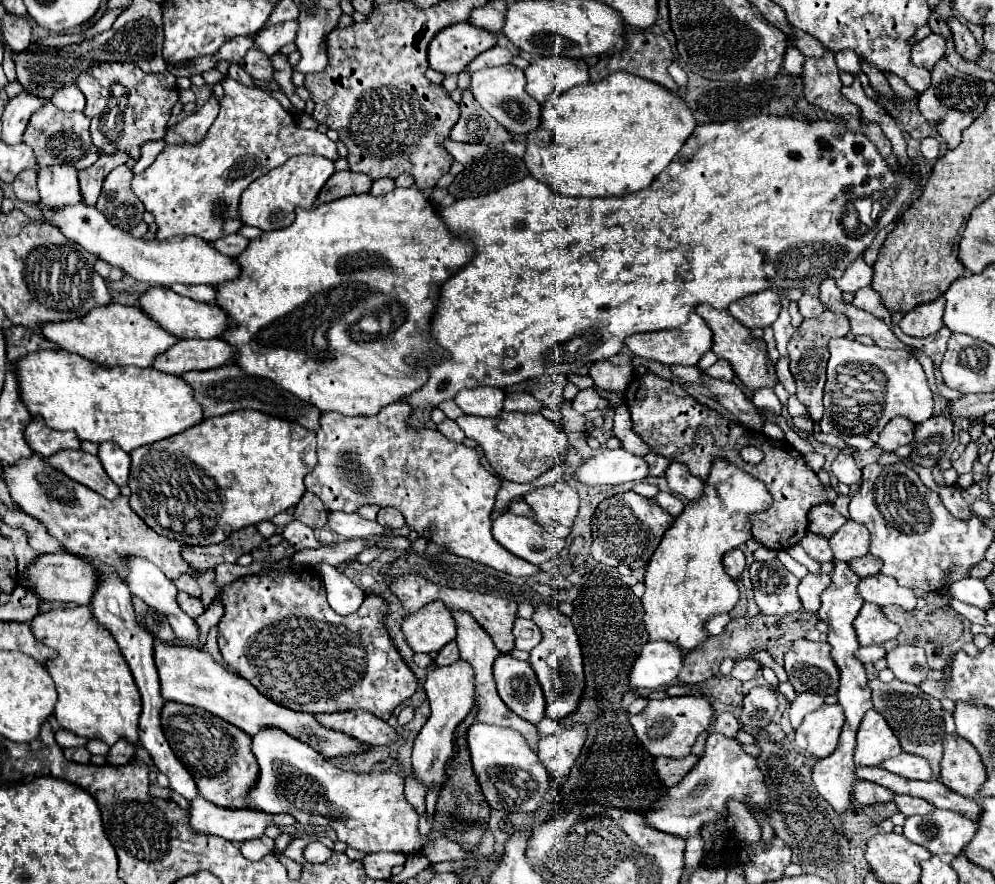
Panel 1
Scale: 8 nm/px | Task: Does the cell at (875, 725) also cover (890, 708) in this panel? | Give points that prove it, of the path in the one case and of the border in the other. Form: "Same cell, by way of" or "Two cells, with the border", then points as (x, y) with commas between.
Two cells, with the border (873, 707), (887, 720), (887, 724), (899, 739), (902, 751)

